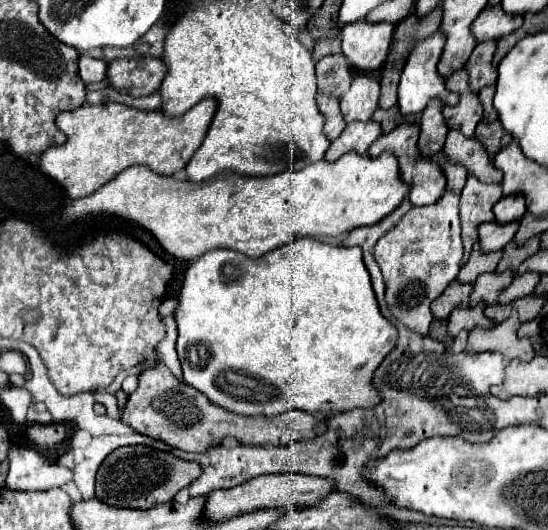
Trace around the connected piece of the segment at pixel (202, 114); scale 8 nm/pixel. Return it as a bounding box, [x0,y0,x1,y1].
[40,98,216,200]

